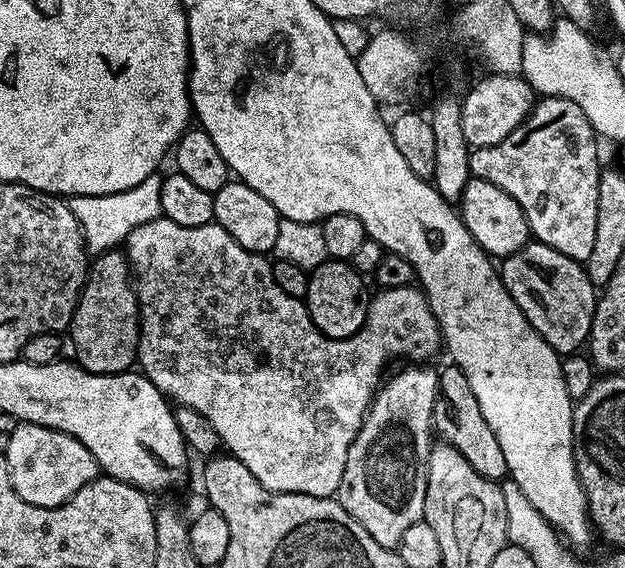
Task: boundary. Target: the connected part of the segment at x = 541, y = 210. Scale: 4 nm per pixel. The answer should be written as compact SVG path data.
M546 96L534 103L529 117L518 128L511 130L503 142L470 151L469 175L499 186L499 190L507 190L507 194L519 202L519 210L523 210L536 243L546 244L551 246L551 250L559 250L559 254L567 254L567 258L584 262L594 248L599 178L603 169L602 162L597 161L597 142L599 136L575 102Z

